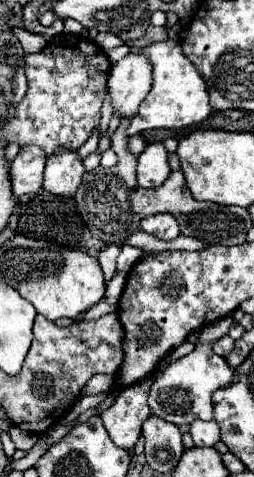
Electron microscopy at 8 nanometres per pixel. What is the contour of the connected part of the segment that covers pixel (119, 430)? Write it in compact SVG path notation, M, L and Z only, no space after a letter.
M145 377L143 381L127 387L117 401L101 413L101 421L111 437L111 441L123 449L131 449L141 435L141 421L151 415L147 405L147 395L153 379Z

